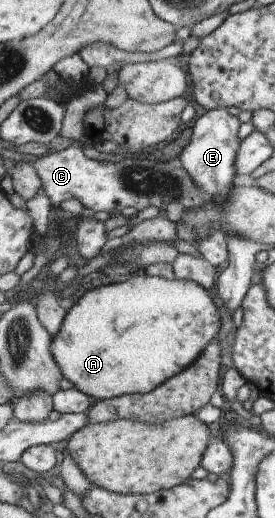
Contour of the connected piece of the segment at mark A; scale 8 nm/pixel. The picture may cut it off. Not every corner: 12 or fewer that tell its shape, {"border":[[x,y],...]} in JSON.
{"border":[[141,272],[86,291],[49,351],[94,400],[150,392],[220,328]]}

